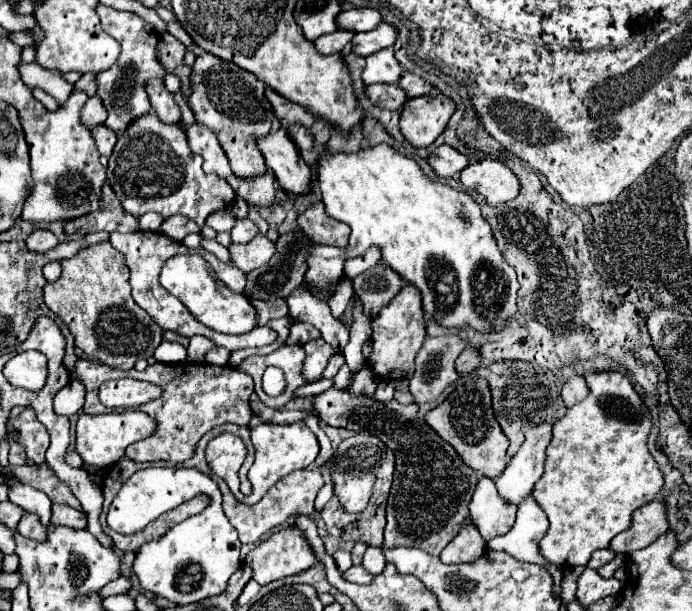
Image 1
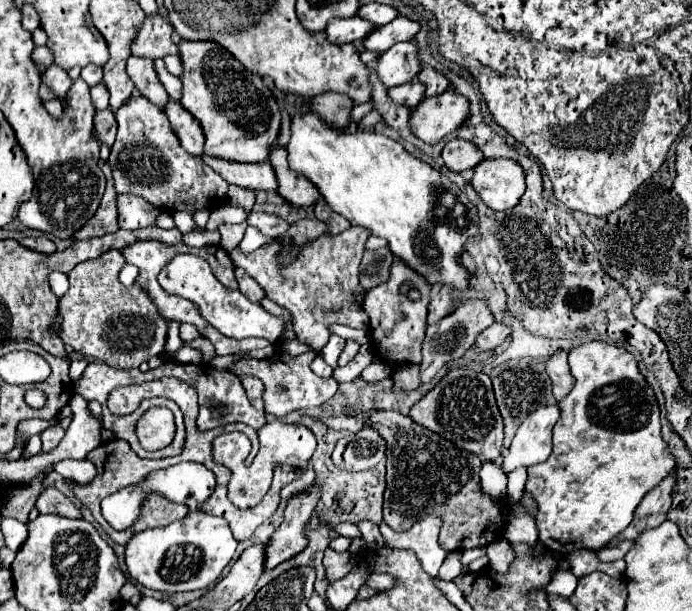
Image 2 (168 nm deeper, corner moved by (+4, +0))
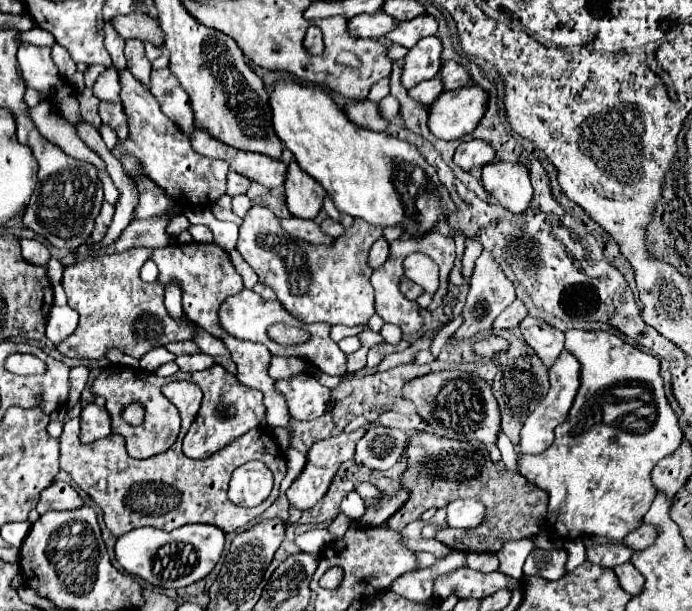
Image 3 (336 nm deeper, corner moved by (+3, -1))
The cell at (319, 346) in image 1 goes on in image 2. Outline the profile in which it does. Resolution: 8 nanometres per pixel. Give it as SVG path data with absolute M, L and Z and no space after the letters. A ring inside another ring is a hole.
M350 227L344 233L330 235L330 237L320 235L314 241L300 247L298 259L292 259L286 265L282 265L282 261L280 261L282 245L278 239L268 241L266 245L258 247L252 253L244 253L240 247L236 247L230 251L230 257L232 257L236 267L242 267L266 291L266 297L276 301L280 307L284 307L292 315L292 325L294 325L296 337L300 341L308 343L312 349L322 349L328 343L328 337L330 337L328 327L332 323L352 323L352 327L356 327L356 329L368 327L368 315L364 311L366 289L358 281L358 275L360 275L358 265L360 265L360 259L364 255L364 245L366 245L368 237L370 237L370 231L366 227Z

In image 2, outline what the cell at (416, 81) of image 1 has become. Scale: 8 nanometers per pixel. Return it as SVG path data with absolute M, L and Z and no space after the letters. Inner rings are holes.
M422 67L418 79L426 85L426 95L438 95L438 93L444 93L448 87L450 87L450 81L446 75L438 73L434 67Z

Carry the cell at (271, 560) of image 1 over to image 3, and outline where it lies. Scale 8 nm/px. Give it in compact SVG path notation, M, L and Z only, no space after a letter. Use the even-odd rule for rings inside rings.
M369 424L359 426L351 434L345 434L343 432L339 436L331 436L331 438L321 440L321 442L315 442L311 446L311 450L307 454L307 466L305 466L305 470L301 472L301 476L287 490L287 498L289 498L289 504L293 508L297 508L297 510L309 510L309 508L313 508L327 494L327 490L329 490L329 486L331 486L331 482L333 482L333 478L337 474L337 468L341 466L341 462L353 458L355 444L367 432L367 428L369 428Z

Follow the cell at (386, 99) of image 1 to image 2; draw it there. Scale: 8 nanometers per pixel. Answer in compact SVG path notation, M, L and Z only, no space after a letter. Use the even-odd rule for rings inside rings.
M418 79L412 83L404 83L404 85L398 85L398 87L392 87L388 89L392 101L396 101L398 105L408 105L410 109L414 109L422 99L424 99L424 83L420 83Z

